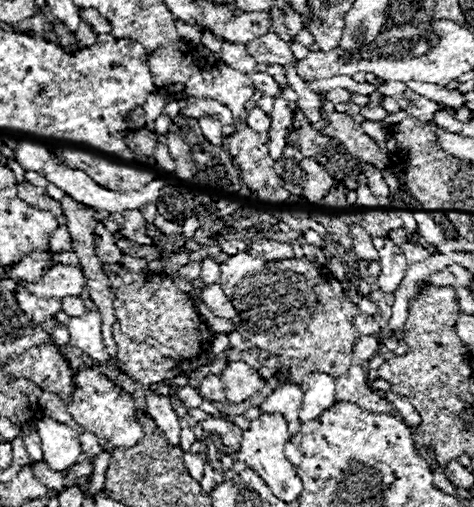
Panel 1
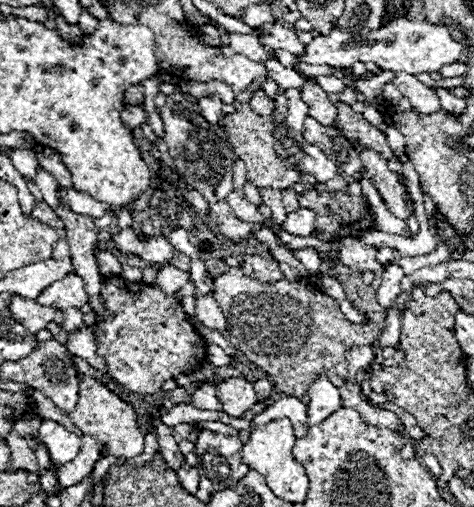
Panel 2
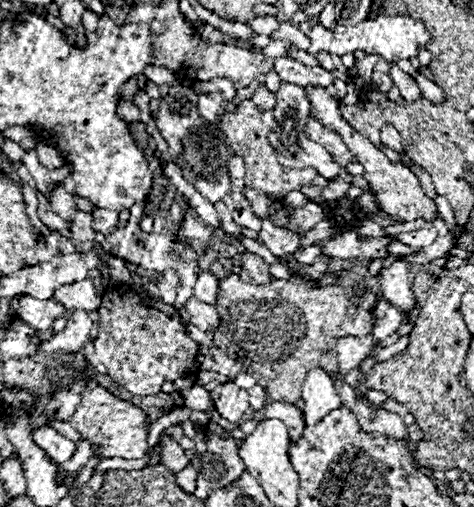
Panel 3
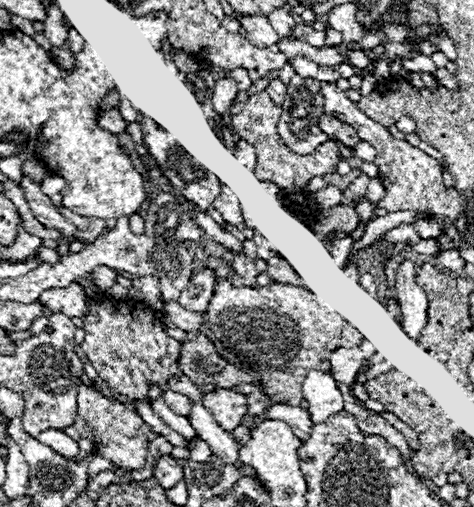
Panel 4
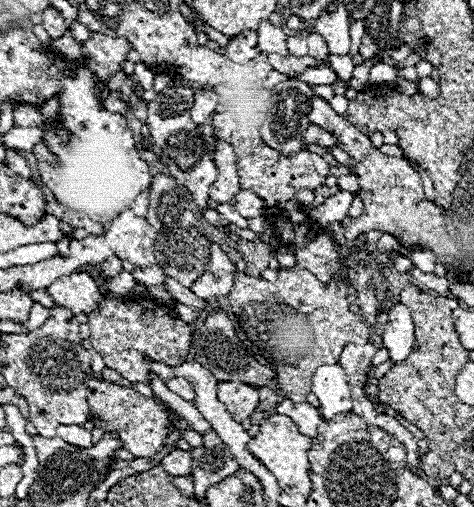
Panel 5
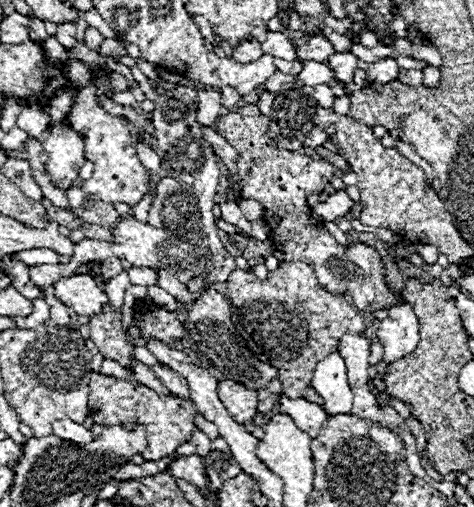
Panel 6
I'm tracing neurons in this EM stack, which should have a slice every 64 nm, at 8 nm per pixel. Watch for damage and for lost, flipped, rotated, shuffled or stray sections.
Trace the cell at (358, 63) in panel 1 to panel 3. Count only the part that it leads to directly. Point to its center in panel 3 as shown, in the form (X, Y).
(392, 38)

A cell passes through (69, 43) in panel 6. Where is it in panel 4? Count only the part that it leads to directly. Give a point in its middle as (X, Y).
(54, 32)

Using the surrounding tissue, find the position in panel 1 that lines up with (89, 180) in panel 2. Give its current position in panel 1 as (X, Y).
(92, 167)

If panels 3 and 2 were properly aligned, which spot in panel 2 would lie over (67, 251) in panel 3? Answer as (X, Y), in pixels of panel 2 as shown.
(60, 250)

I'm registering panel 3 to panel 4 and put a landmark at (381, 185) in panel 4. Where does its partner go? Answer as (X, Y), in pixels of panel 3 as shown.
(370, 199)

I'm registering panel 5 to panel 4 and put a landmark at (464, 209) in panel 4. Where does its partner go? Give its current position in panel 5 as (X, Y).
(446, 231)

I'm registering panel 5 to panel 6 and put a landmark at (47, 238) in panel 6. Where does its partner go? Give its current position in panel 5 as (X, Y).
(50, 233)

